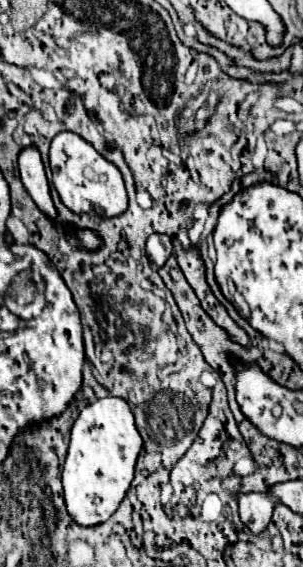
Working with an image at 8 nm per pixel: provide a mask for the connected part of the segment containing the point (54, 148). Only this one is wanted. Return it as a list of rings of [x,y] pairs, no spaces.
[[[59,132],[49,150],[49,164],[53,172],[53,186],[61,198],[61,202],[75,214],[97,212],[105,218],[121,216],[127,210],[127,192],[123,184],[123,176],[113,162],[101,156],[89,142],[73,132]]]

